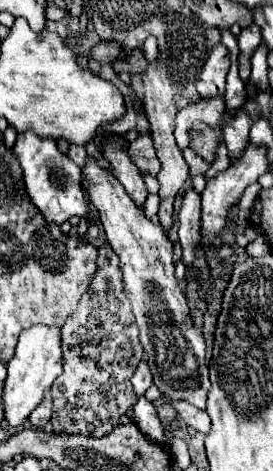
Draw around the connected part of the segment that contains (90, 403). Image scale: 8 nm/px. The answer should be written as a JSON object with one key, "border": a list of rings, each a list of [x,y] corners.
{"border":[[[101,243],[93,283],[81,297],[75,313],[67,317],[61,333],[65,359],[63,373],[51,387],[53,431],[103,437],[117,425],[117,419],[133,407],[137,395],[133,393],[129,379],[137,363],[143,359],[131,303],[123,295],[119,259],[109,243]]]}

